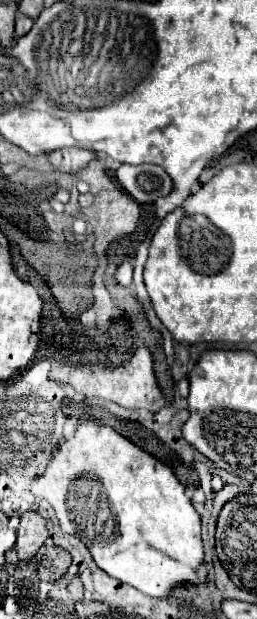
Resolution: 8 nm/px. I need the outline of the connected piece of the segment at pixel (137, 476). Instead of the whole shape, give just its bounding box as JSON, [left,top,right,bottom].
[38,420,204,598]

